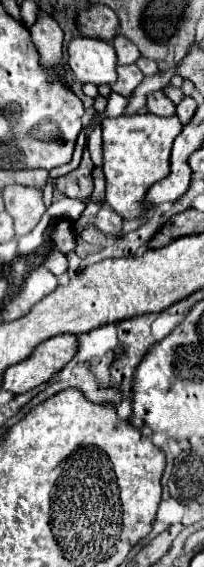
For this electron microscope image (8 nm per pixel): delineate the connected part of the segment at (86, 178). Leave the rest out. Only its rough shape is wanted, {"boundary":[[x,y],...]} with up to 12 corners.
{"boundary":[[89,150],[77,170],[55,180],[67,198],[89,198],[93,162]]}

